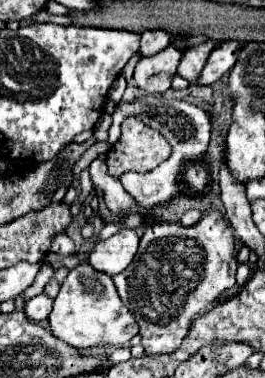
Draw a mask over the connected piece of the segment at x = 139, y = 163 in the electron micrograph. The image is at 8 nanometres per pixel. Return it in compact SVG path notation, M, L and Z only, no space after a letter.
M128 116L122 122L122 136L108 152L108 172L120 178L124 172L148 172L170 156L166 138L146 126L138 116Z

